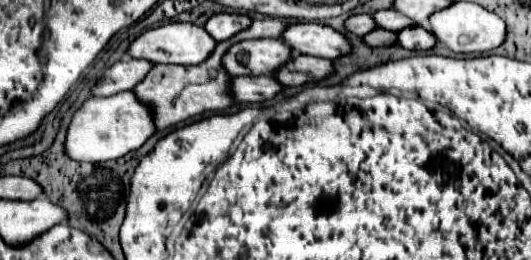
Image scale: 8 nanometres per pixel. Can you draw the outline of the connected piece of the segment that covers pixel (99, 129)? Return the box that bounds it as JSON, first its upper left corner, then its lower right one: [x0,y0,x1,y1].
[65,92,155,162]

